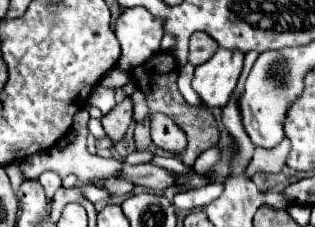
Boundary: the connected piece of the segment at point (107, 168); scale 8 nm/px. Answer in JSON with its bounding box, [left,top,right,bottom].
[18,109,134,195]

